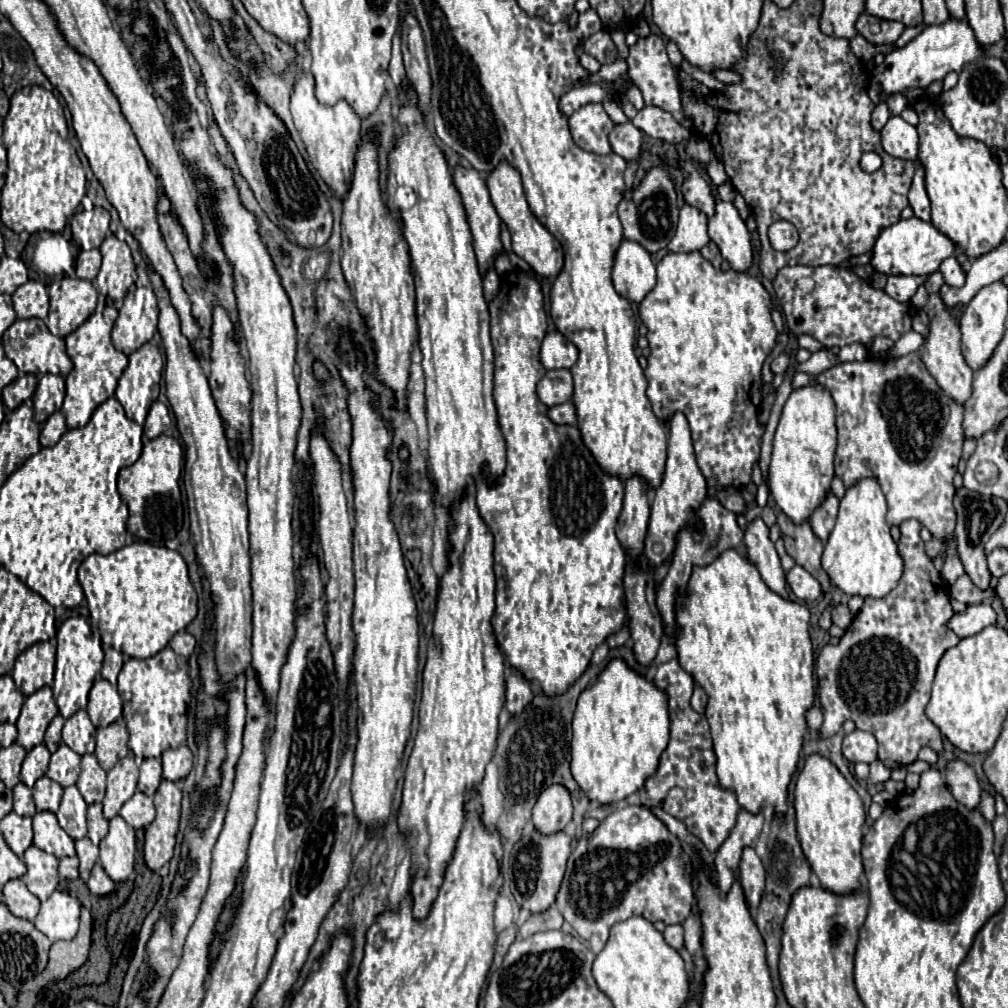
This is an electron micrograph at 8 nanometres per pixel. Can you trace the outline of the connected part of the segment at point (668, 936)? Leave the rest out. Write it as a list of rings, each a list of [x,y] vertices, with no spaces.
[[[674,924],[674,926],[666,926],[664,930],[664,940],[672,946],[672,948],[682,948],[682,926],[680,924]]]

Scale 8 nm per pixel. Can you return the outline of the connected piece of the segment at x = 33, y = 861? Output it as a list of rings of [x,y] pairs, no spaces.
[[[30,846],[24,852],[24,862],[28,866],[28,872],[22,876],[24,884],[38,900],[48,900],[58,886],[58,858],[36,846]]]

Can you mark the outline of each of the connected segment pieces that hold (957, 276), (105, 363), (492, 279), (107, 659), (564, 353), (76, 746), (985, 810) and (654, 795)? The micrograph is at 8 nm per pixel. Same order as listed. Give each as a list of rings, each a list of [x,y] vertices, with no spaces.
[[[950,256],[948,260],[944,260],[938,270],[944,274],[944,280],[946,280],[950,286],[956,286],[956,288],[958,288],[958,286],[962,286],[964,280],[966,280],[966,274],[964,274],[960,262],[956,260],[956,256]]]
[[[99,295],[94,314],[72,334],[66,336],[66,350],[74,362],[74,370],[66,376],[66,398],[60,412],[64,412],[68,428],[82,428],[88,424],[92,412],[114,396],[118,378],[128,366],[128,356],[118,352],[111,340],[114,322],[118,317],[118,310],[105,303],[105,297]]]
[[[488,270],[488,274],[484,276],[484,298],[490,304],[492,296],[496,296],[496,288],[500,286],[500,278],[494,270]]]
[[[108,648],[106,652],[104,652],[106,656],[104,656],[104,664],[102,664],[102,678],[106,678],[112,686],[116,686],[116,676],[118,676],[118,672],[120,672],[120,668],[122,668],[122,662],[124,662],[124,658],[122,658],[122,654],[118,652],[118,650],[114,650],[114,648]]]
[[[560,332],[546,334],[540,348],[540,362],[546,370],[572,368],[576,360],[578,360],[578,350],[570,340],[566,340]]]
[[[80,710],[66,720],[64,730],[62,730],[62,740],[66,746],[70,746],[80,756],[94,752],[96,728],[90,722],[86,710]]]
[[[982,792],[980,812],[982,812],[982,816],[984,816],[988,822],[994,822],[994,816],[996,816],[996,812],[994,812],[994,798],[992,798],[990,794],[986,794],[986,792]]]
[[[676,658],[658,666],[654,684],[668,696],[670,714],[670,742],[660,756],[660,766],[652,778],[646,780],[640,794],[642,806],[656,806],[674,818],[682,820],[688,830],[698,836],[708,852],[718,852],[720,844],[728,838],[728,832],[736,826],[740,804],[732,790],[722,790],[716,776],[716,756],[712,750],[712,738],[706,716],[690,708],[694,690],[694,678],[678,664]]]

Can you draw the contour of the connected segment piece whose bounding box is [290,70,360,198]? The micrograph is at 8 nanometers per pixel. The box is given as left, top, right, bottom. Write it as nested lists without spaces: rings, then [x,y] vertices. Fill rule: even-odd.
[[[302,70],[292,94],[290,94],[290,110],[294,116],[294,126],[300,132],[300,138],[310,154],[312,164],[316,166],[318,174],[326,180],[326,184],[334,190],[336,196],[344,198],[350,180],[352,180],[352,168],[354,168],[354,152],[356,144],[360,142],[360,118],[352,110],[352,106],[346,100],[340,100],[334,106],[320,104],[314,96],[314,78],[308,70]]]

